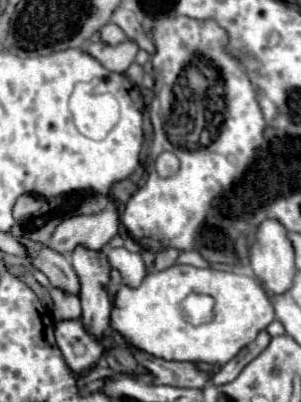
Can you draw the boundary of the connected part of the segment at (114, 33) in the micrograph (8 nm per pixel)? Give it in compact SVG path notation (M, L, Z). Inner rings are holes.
M108 23L106 27L102 27L102 31L100 31L100 39L104 41L104 43L108 43L108 45L118 45L118 43L122 43L122 41L126 41L126 35L122 33L122 29L118 27L118 25L114 25L114 23Z

